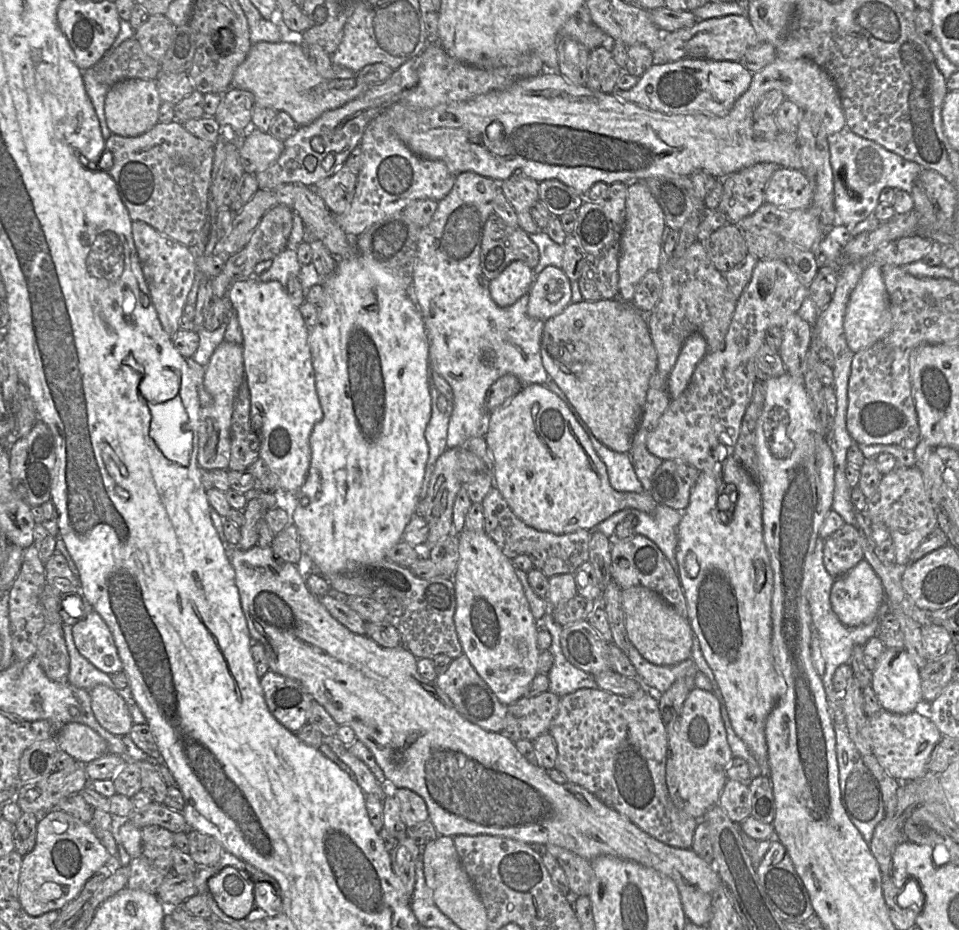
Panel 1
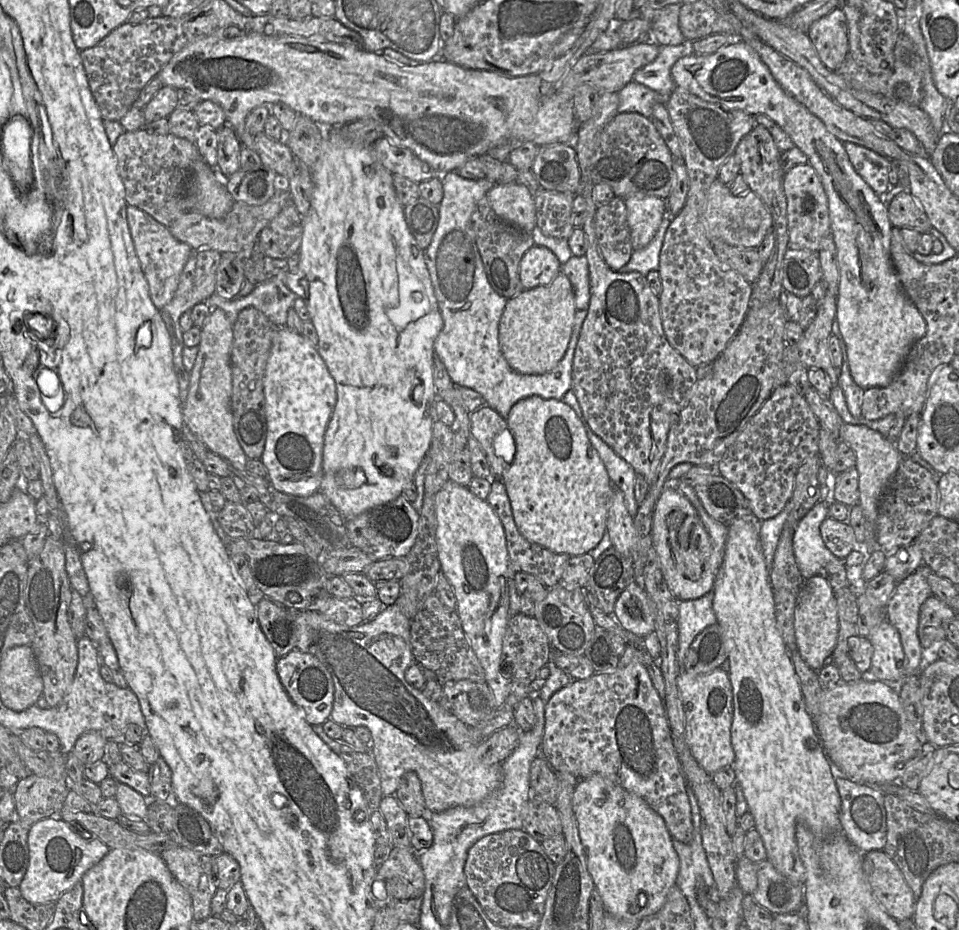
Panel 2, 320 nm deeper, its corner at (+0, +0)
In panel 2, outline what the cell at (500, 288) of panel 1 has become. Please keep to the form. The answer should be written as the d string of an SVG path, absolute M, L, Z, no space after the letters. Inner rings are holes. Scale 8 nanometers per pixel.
M533 245L523 255L519 279L525 290L550 283L561 270L557 256L547 247Z

